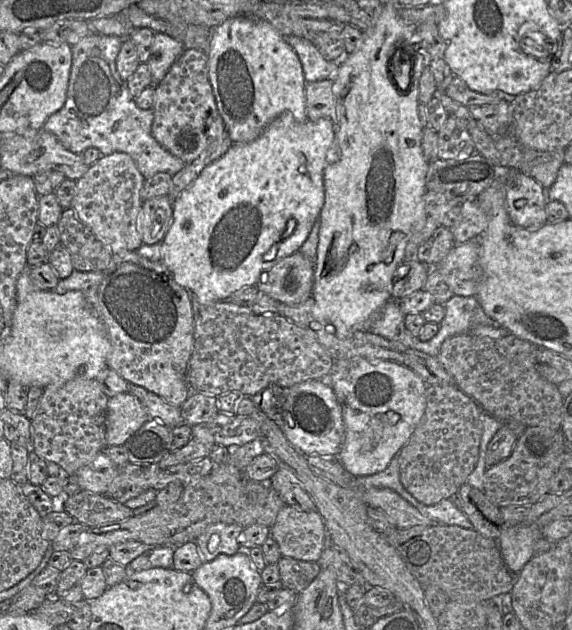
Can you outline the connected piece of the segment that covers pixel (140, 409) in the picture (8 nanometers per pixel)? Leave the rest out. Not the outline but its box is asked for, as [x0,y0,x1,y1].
[105,391,149,446]

